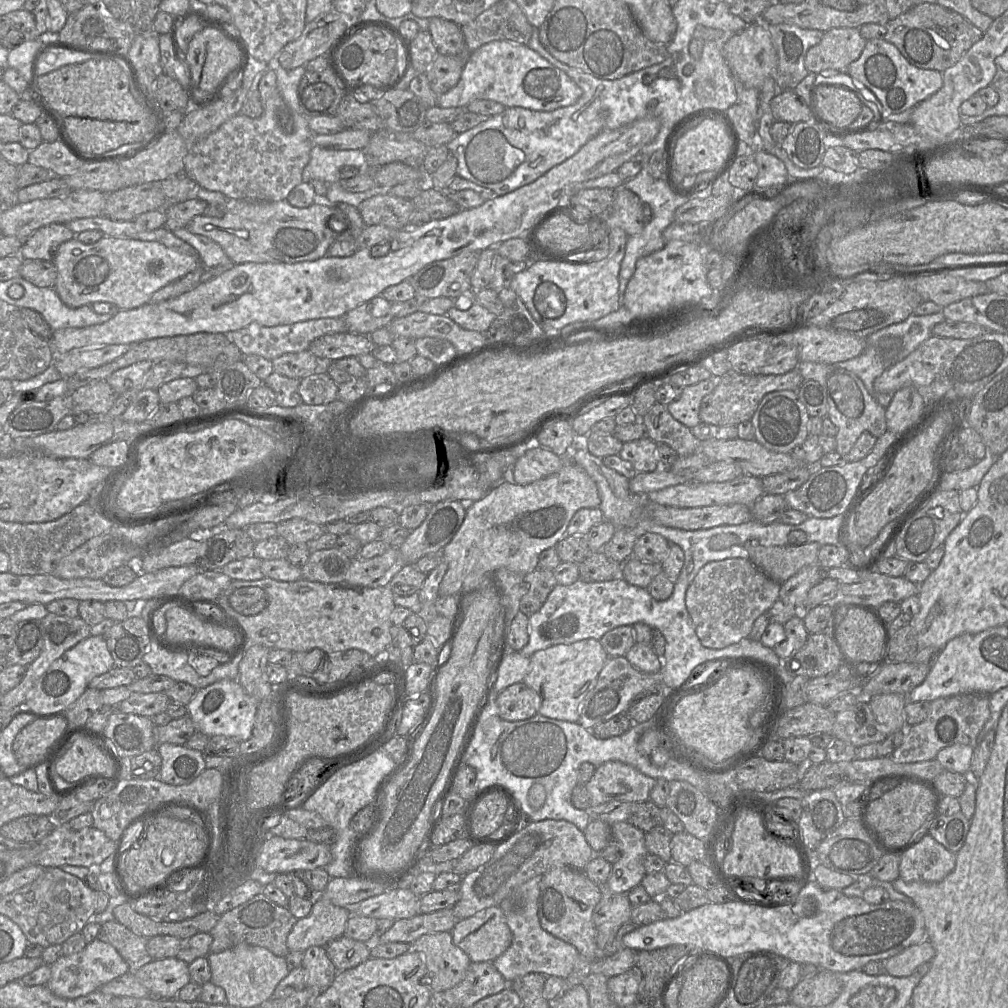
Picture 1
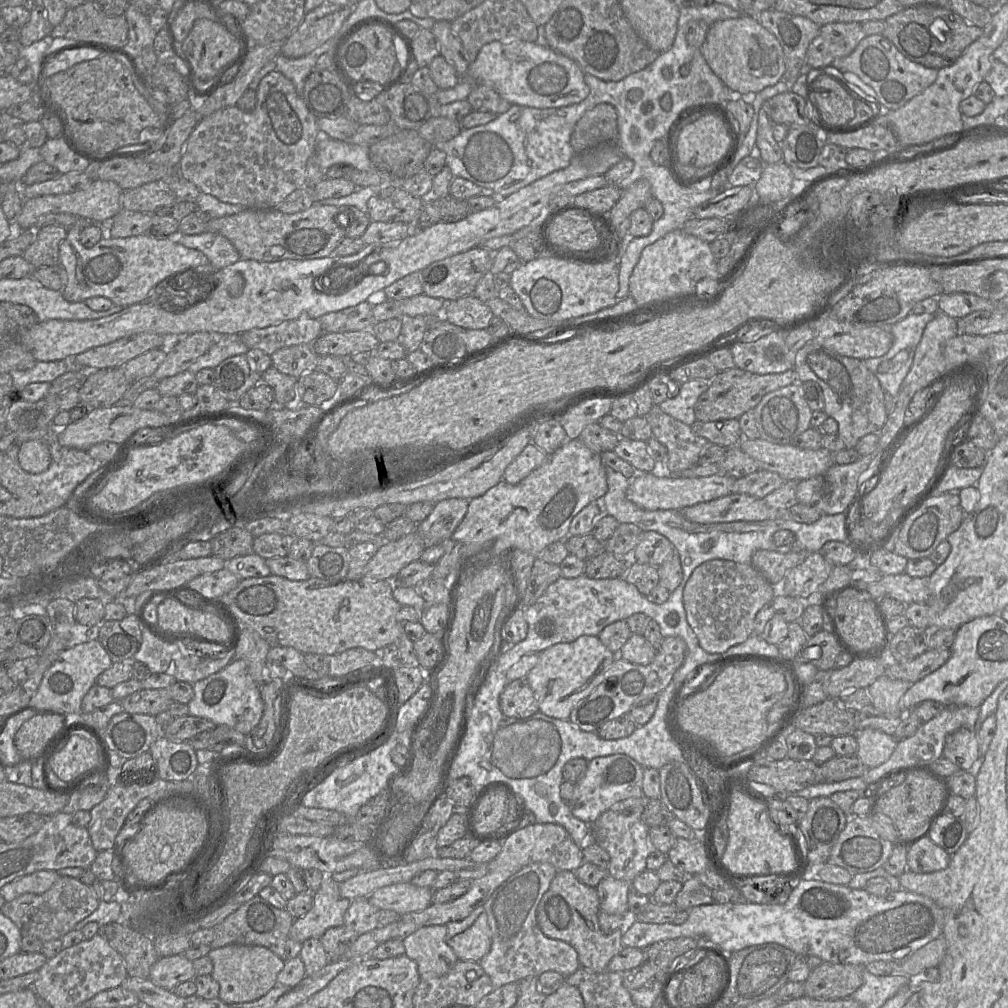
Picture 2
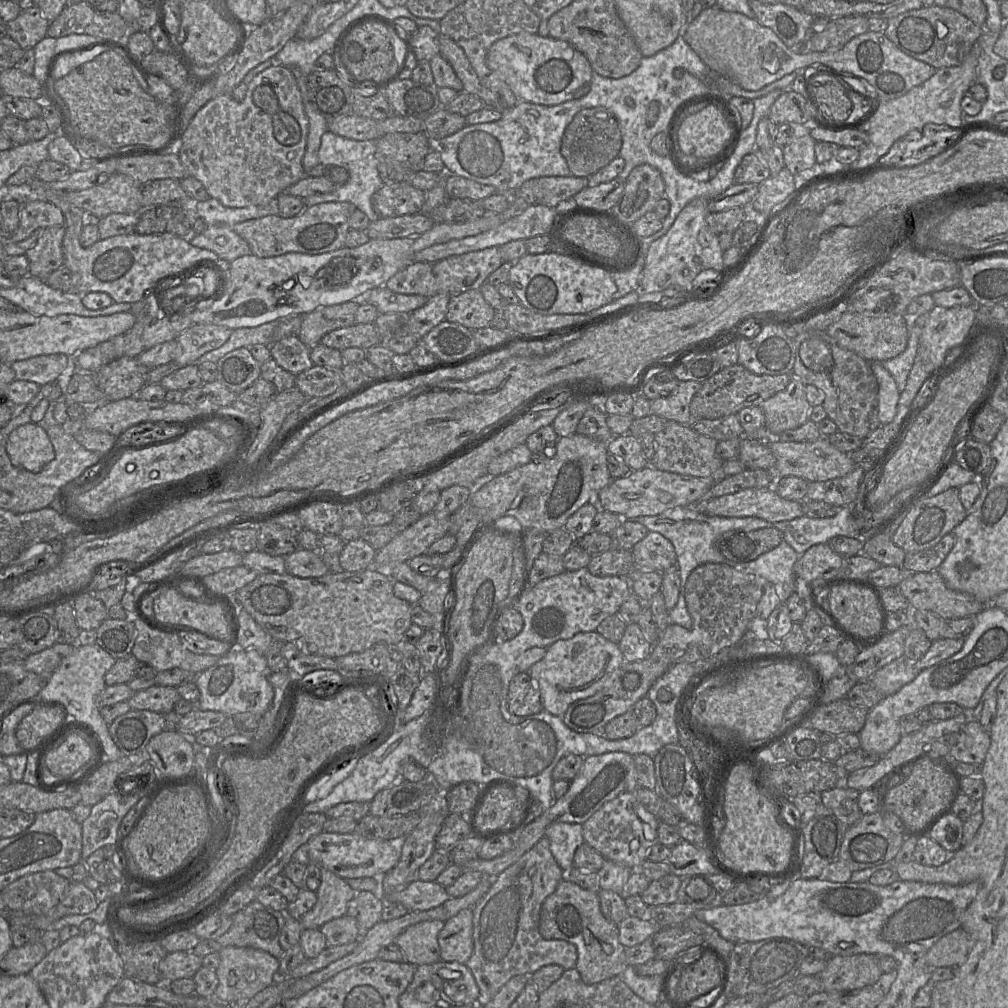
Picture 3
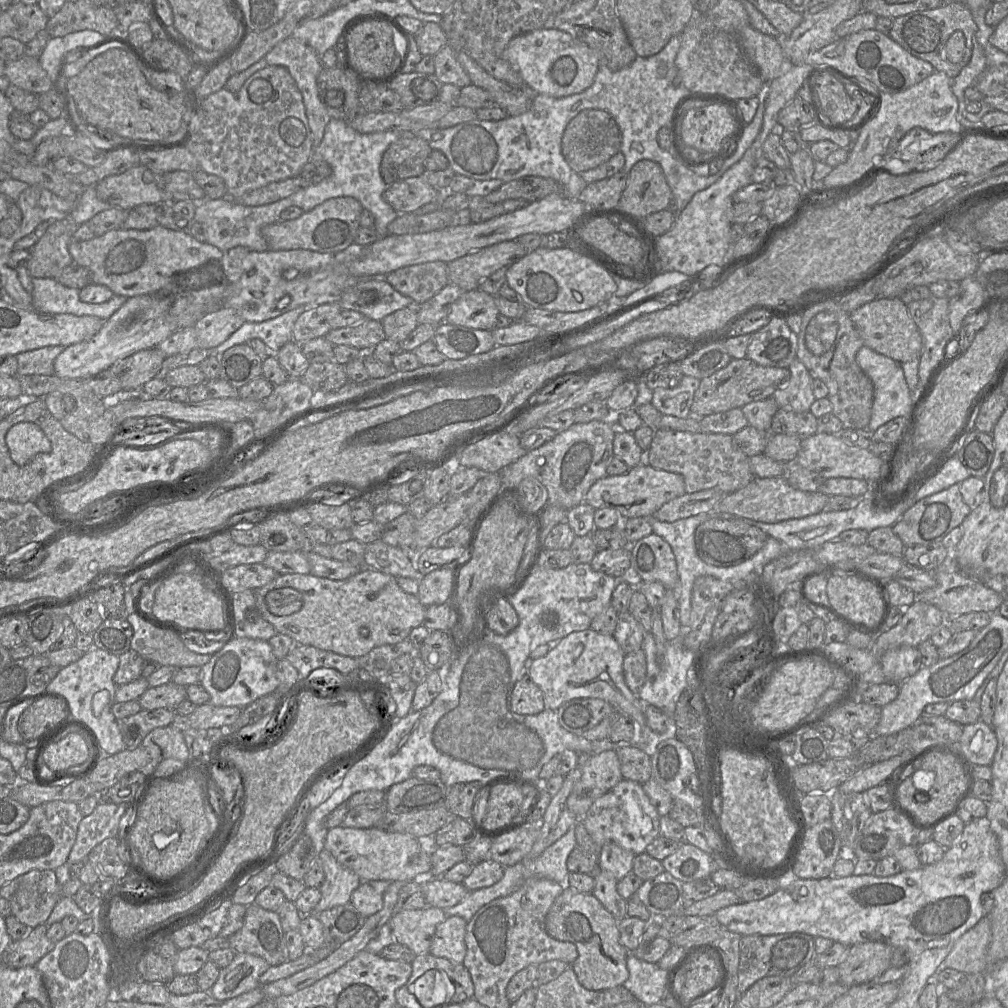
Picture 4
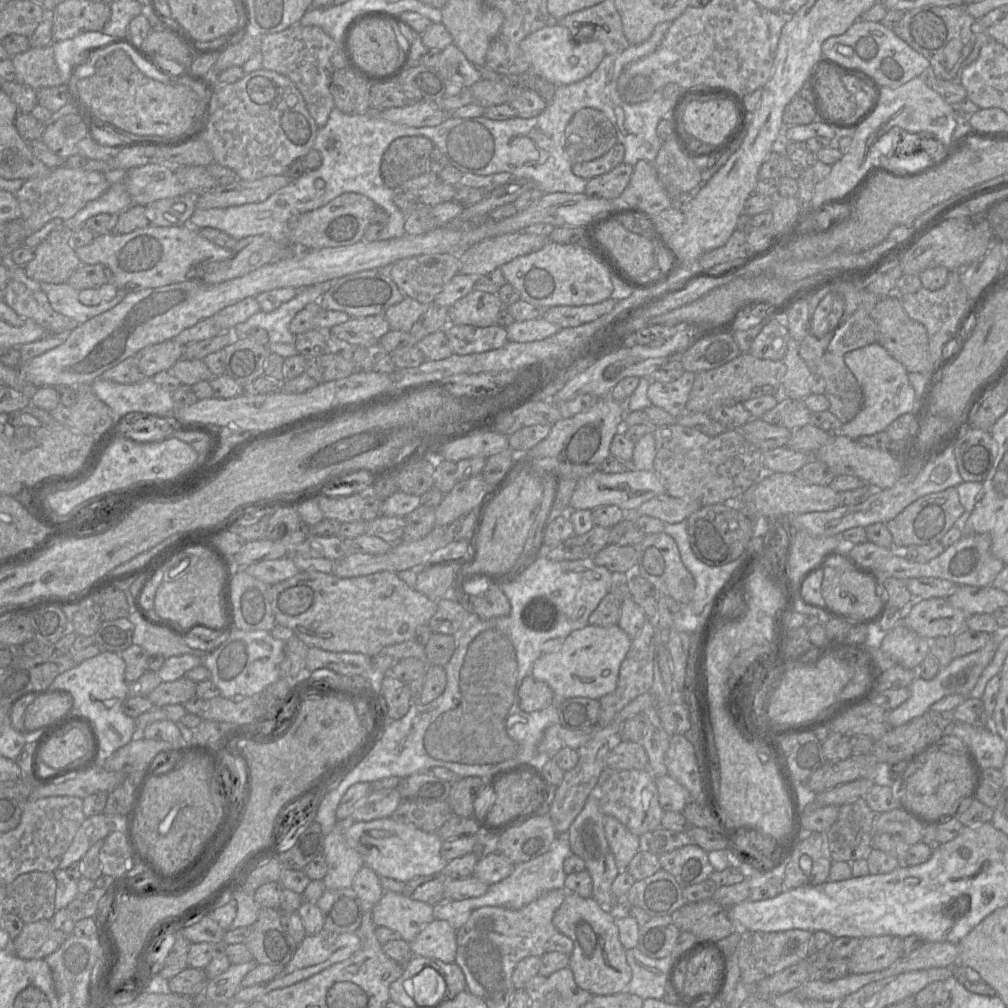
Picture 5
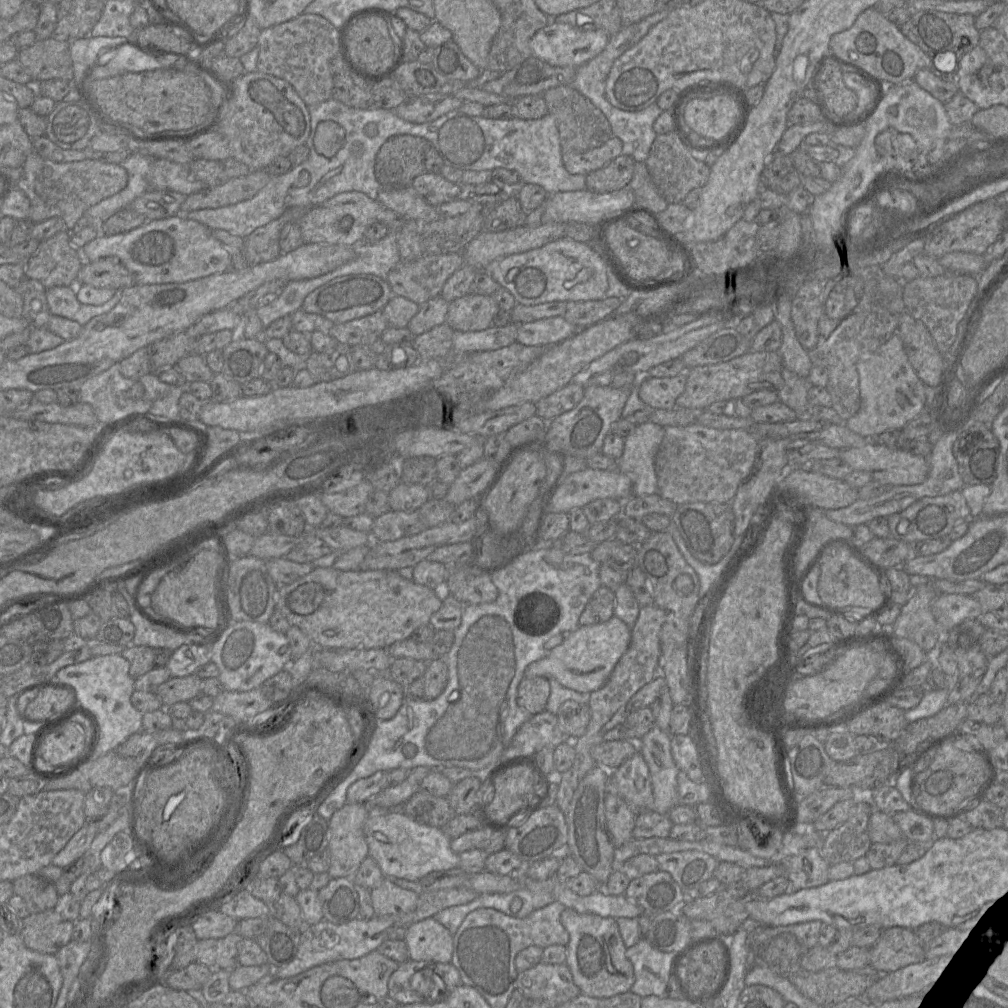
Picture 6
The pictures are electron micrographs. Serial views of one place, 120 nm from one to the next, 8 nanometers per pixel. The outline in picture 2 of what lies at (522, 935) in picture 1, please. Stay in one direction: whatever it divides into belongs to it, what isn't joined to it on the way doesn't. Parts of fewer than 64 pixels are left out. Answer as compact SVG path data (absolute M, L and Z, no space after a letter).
M547 862L527 865L504 881L483 904L492 943L488 954L478 963L489 976L494 989L519 983L528 977L538 978L548 971L558 972L567 978L580 968L576 950L566 942L546 937L537 923L538 905L557 872Z

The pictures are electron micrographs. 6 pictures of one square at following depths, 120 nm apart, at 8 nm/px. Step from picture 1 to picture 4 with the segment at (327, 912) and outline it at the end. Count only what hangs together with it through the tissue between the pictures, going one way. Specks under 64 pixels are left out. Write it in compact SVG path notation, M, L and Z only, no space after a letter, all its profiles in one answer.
M325 848L319 853L324 880L320 886L321 899L314 909L318 915L324 910L350 902L353 891L362 882L357 874L342 866Z

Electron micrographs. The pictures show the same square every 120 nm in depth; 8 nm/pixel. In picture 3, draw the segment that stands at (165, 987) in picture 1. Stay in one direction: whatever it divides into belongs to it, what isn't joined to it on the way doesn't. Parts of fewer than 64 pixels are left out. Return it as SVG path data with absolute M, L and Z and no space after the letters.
M176 951L168 953L160 962L159 970L163 983L183 978L193 978L203 966L203 957L193 951Z

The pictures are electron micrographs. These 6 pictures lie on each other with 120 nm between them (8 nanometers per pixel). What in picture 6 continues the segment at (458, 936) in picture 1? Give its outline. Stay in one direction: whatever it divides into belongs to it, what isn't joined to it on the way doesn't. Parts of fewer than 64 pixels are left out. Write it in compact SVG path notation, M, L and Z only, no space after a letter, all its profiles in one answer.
M433 917L409 925L404 941L410 960L451 963L453 936Z

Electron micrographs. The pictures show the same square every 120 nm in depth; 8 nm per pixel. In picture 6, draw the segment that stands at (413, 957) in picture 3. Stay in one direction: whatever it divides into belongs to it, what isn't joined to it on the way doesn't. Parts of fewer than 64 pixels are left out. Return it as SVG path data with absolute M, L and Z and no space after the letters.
M390 878L370 890L372 906L376 916L391 916L412 912L417 904L418 894L397 886Z

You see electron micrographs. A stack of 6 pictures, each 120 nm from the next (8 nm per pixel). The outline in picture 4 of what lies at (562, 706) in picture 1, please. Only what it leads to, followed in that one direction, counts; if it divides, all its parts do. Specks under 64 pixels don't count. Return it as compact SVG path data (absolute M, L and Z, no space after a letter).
M588 628L575 631L551 646L548 653L531 659L527 674L542 690L545 709L557 710L563 703L577 698L599 698L609 702L616 712L637 722L635 746L650 757L659 744L659 733L652 731L644 715L644 703L627 686L623 674L624 652L613 635L601 634Z

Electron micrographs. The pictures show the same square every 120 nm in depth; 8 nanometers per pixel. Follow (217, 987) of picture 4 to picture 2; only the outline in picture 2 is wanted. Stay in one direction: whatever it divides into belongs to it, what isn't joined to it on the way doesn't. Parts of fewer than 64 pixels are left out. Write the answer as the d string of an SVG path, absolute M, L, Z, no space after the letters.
M231 944L211 949L208 957L213 963L211 976L219 984L219 999L227 1004L255 1001L277 985L278 974L284 961L274 952L262 946Z

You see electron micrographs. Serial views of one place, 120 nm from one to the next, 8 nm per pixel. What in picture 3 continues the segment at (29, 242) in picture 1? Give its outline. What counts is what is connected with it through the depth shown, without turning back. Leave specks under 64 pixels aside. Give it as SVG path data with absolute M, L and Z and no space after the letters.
M51 226L42 230L35 244L25 253L29 260L29 275L45 280L49 274L64 265L64 235L63 226Z

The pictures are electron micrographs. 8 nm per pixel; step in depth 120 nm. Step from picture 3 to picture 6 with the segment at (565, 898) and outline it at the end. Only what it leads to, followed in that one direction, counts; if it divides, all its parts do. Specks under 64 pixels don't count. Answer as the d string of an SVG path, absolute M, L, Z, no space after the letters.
M565 909L560 920L569 934L565 964L580 992L592 998L610 998L629 992L635 983L635 975L616 919Z

